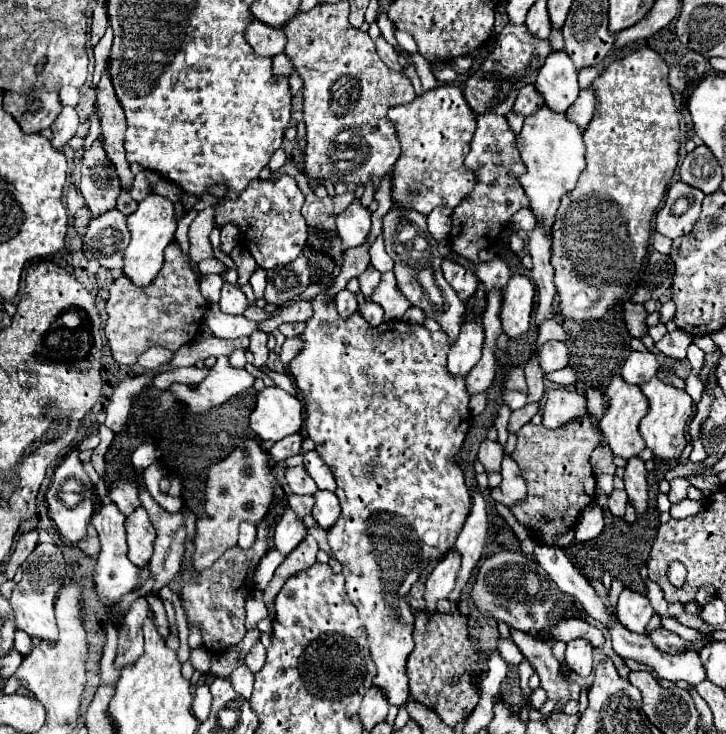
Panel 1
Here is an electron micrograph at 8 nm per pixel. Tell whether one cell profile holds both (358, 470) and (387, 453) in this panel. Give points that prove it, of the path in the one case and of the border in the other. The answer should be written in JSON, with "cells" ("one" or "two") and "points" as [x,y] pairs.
{"cells":"one","points":[[373,463]]}

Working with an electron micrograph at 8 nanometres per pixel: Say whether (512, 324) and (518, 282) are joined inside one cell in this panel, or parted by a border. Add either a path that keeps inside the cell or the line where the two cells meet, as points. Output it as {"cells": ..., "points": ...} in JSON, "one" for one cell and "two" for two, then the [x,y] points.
{"cells":"one","points":[[517,308]]}

